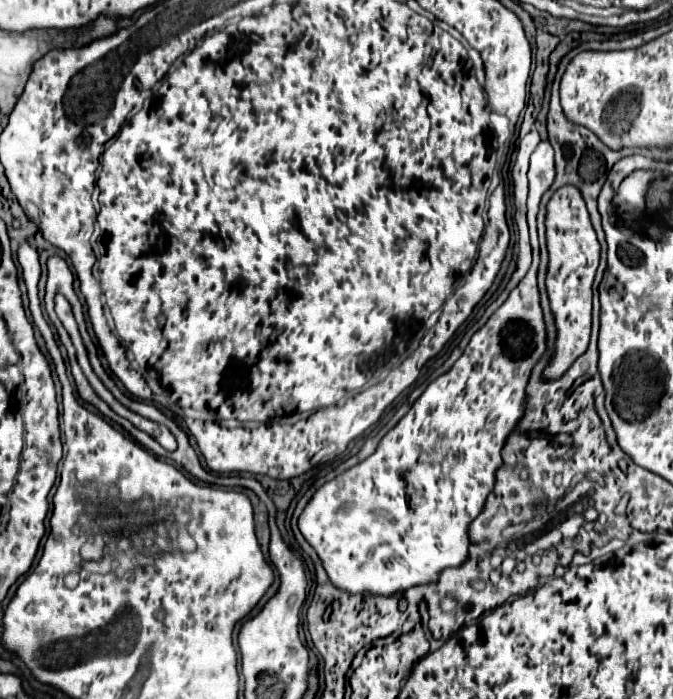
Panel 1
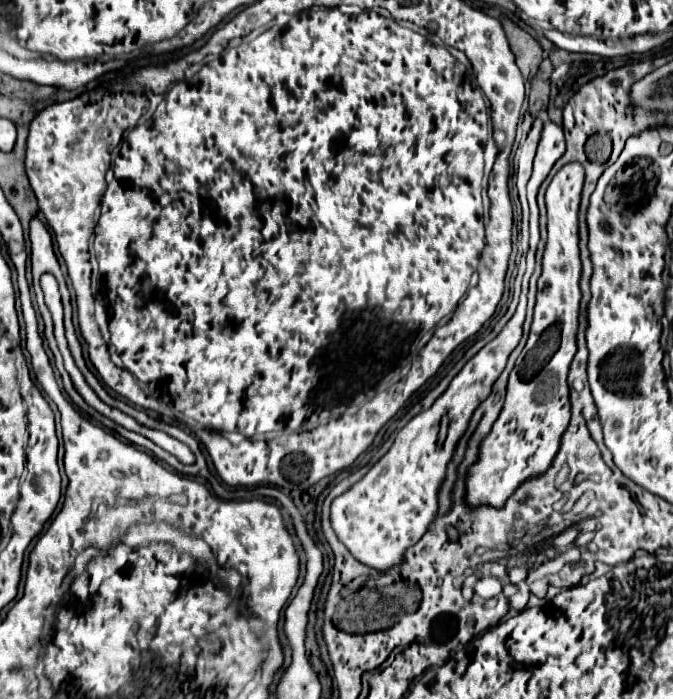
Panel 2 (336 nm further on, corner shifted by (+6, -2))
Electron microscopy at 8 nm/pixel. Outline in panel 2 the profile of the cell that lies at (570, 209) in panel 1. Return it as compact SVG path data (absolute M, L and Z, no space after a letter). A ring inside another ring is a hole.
M565 164L547 188L547 246L543 254L543 272L539 276L537 304L531 334L523 352L509 374L505 406L493 424L493 430L481 444L479 460L467 474L467 502L473 506L503 506L513 490L527 478L543 474L559 450L561 434L571 418L567 372L575 358L577 326L579 326L579 200L583 186L581 164Z

